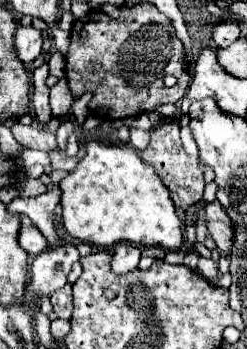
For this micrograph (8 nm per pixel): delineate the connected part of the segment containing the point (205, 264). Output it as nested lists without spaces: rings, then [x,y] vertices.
[[[205,257],[199,259],[197,269],[199,269],[199,273],[203,273],[203,277],[207,277],[207,279],[217,277],[217,273],[219,273],[219,265],[217,265],[217,261],[213,261],[213,259],[205,259]]]

